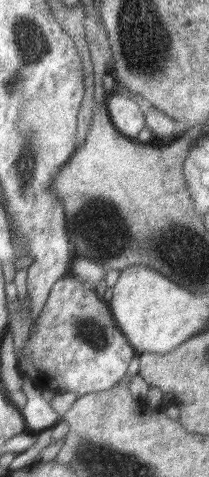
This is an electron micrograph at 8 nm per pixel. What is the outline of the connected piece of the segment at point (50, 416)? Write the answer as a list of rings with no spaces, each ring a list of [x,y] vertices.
[[[28,380],[25,386],[25,392],[28,394],[28,405],[23,410],[26,421],[31,432],[41,433],[57,426],[64,421],[64,416],[54,409],[52,400],[48,401],[42,393],[42,386],[34,381]]]

